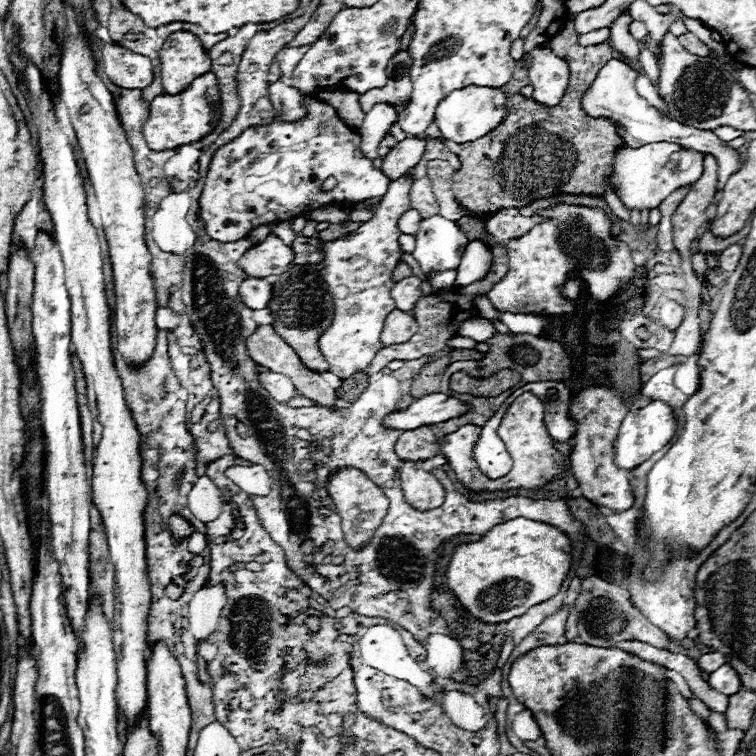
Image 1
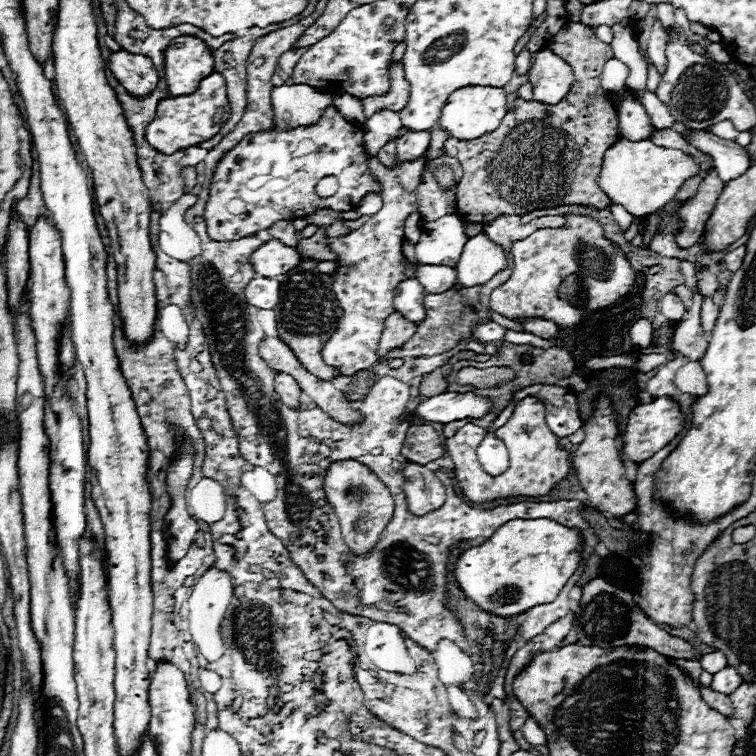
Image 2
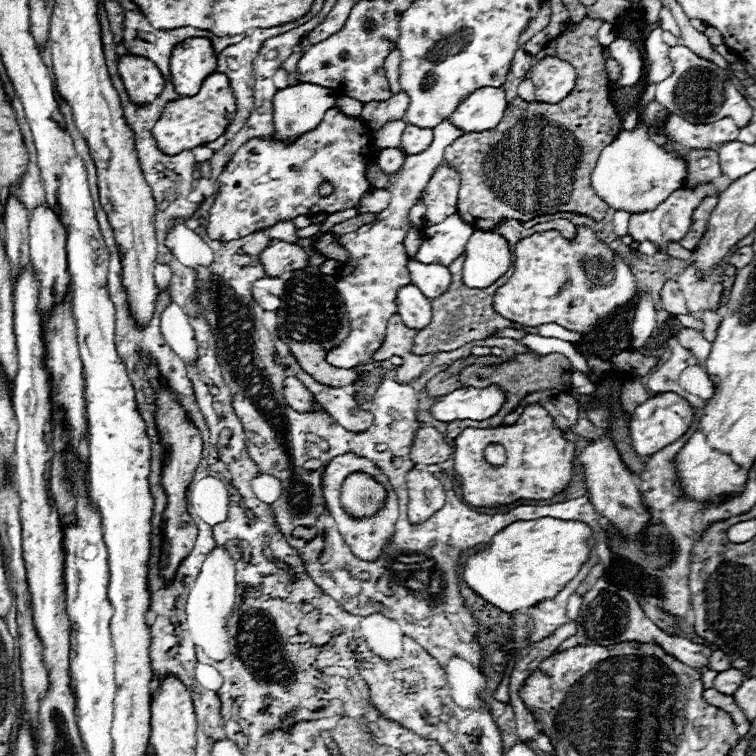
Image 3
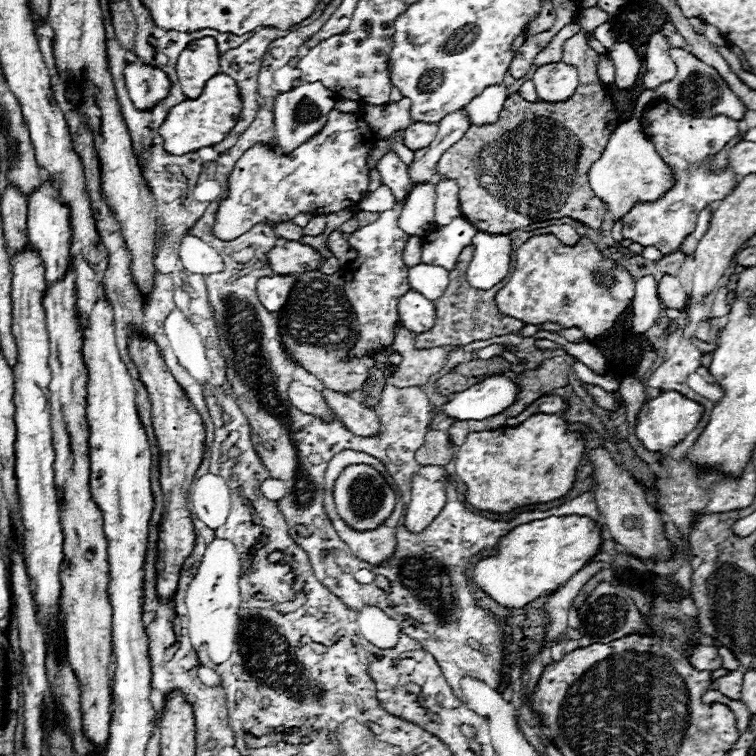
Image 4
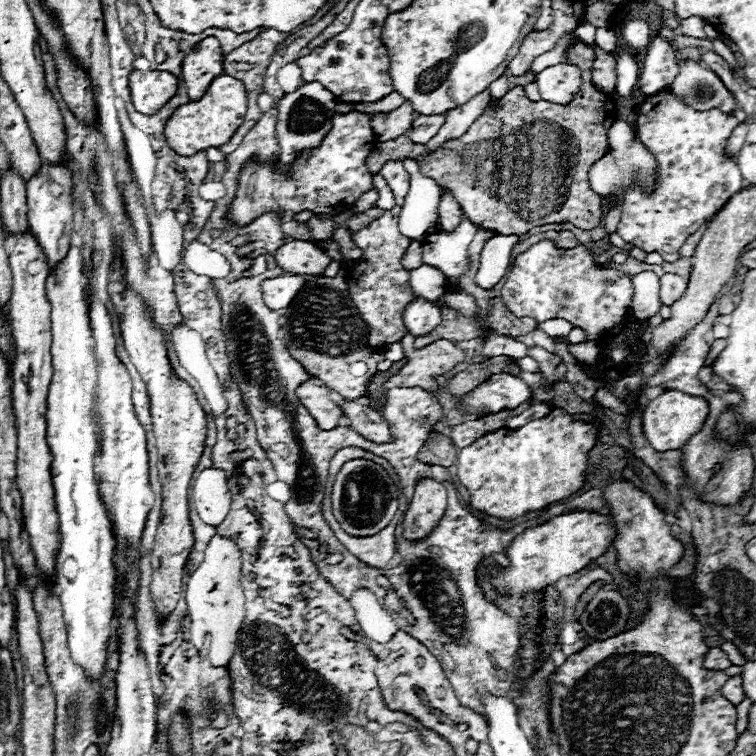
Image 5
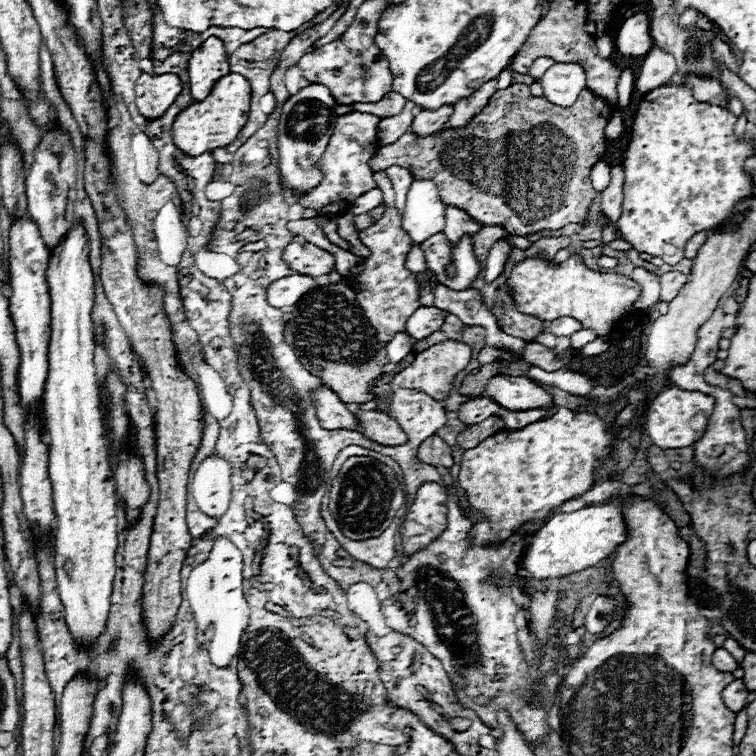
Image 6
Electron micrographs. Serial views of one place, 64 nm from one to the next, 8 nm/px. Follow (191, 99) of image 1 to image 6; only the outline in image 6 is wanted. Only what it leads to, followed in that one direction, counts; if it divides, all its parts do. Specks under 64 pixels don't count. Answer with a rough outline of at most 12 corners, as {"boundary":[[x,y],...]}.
{"boundary":[[220,78],[178,114],[174,144],[190,156],[226,148],[246,126],[252,88]]}

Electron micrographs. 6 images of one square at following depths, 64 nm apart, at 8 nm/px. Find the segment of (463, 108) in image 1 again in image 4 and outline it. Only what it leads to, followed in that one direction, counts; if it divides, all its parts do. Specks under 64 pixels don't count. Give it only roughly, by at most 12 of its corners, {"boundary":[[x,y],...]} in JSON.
{"boundary":[[492,84],[466,106],[472,124],[496,122],[506,84]]}

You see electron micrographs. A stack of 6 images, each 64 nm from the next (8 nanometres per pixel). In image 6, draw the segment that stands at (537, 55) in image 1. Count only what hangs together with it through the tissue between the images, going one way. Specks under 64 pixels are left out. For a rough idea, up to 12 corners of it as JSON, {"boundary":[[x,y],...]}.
{"boundary":[[556,62],[540,78],[544,96],[572,106],[586,72],[574,62]]}

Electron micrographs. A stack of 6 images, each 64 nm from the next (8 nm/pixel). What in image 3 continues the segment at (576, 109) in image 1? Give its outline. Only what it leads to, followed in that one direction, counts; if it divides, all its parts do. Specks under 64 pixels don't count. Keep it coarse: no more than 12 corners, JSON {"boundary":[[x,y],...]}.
{"boundary":[[596,32],[558,38],[576,88],[514,98],[444,152],[478,230],[608,204],[590,186],[620,132]]}

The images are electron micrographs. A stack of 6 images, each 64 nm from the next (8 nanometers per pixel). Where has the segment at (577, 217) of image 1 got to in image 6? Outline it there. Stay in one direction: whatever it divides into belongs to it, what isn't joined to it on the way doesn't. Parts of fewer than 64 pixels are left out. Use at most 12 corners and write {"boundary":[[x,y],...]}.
{"boundary":[[578,256],[512,270],[516,308],[606,336],[638,282]]}

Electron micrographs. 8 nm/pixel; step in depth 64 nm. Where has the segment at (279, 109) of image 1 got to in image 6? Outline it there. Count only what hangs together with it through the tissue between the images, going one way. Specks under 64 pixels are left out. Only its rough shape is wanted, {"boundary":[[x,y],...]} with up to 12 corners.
{"boundary":[[322,84],[282,104],[278,168],[310,192],[334,134],[338,104]]}

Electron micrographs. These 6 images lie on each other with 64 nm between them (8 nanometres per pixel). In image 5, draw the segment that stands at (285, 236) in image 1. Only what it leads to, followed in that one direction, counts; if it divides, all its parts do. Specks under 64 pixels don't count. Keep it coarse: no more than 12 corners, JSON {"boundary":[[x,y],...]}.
{"boundary":[[288,220],[282,232],[292,240],[316,242],[308,222]]}

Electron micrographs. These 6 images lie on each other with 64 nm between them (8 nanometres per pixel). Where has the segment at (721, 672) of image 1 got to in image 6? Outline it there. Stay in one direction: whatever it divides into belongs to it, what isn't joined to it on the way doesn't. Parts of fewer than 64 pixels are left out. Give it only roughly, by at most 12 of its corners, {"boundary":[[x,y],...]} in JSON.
{"boundary":[[742,678],[722,690],[724,704],[732,712],[746,706]]}

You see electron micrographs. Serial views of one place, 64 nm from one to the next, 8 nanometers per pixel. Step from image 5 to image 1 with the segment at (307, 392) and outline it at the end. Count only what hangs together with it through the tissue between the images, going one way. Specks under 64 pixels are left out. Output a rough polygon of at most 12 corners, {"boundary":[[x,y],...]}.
{"boundary":[[276,372],[262,374],[262,384],[278,402],[296,396],[292,380]]}

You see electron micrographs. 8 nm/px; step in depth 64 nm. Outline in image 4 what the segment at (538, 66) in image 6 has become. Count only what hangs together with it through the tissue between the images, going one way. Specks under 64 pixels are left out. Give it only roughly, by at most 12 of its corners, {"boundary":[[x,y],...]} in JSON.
{"boundary":[[578,22],[568,24],[554,36],[548,48],[534,58],[534,66],[562,60],[562,46],[580,32]]}

